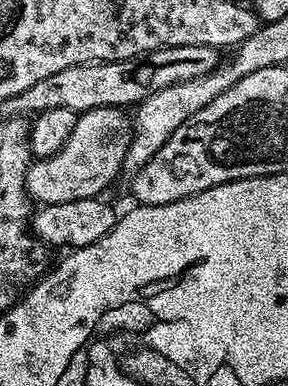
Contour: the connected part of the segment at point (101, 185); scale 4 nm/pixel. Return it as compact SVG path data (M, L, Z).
M99 107L79 112L74 131L66 137L62 149L45 159L29 162L24 182L29 196L40 205L103 196L112 178L121 171L131 140L132 124L121 108Z

